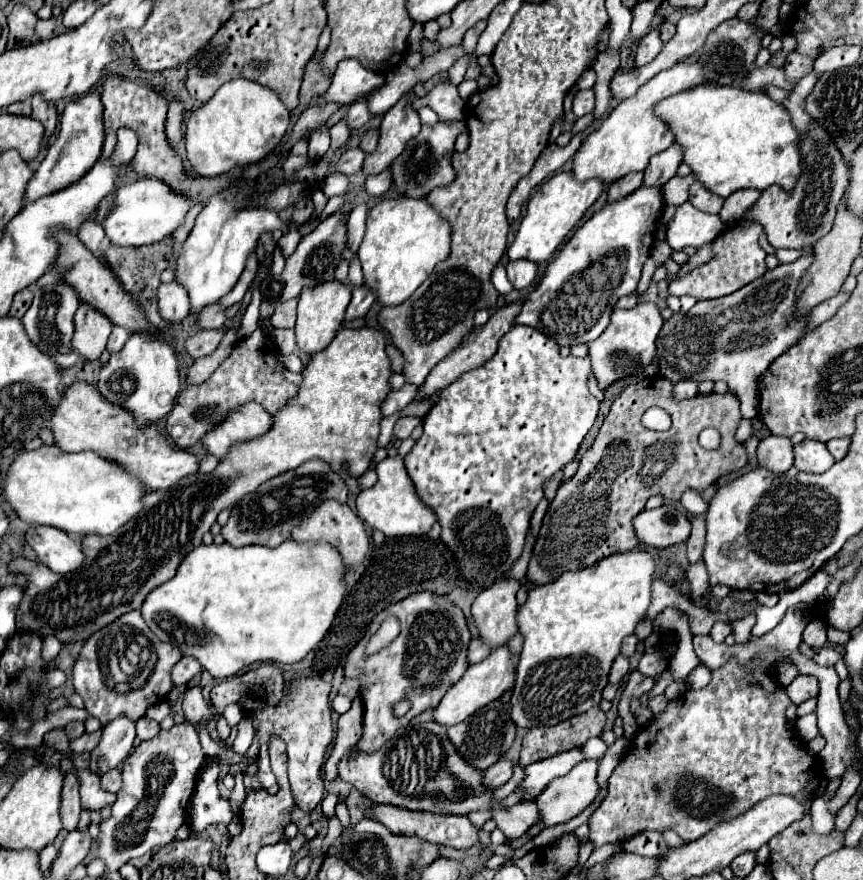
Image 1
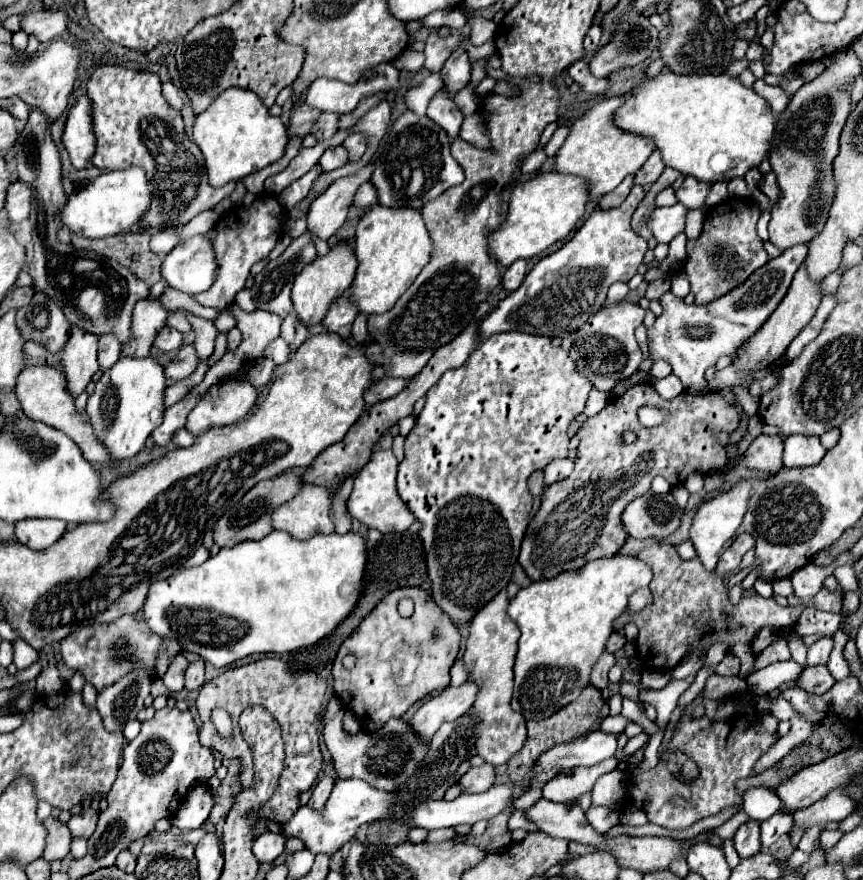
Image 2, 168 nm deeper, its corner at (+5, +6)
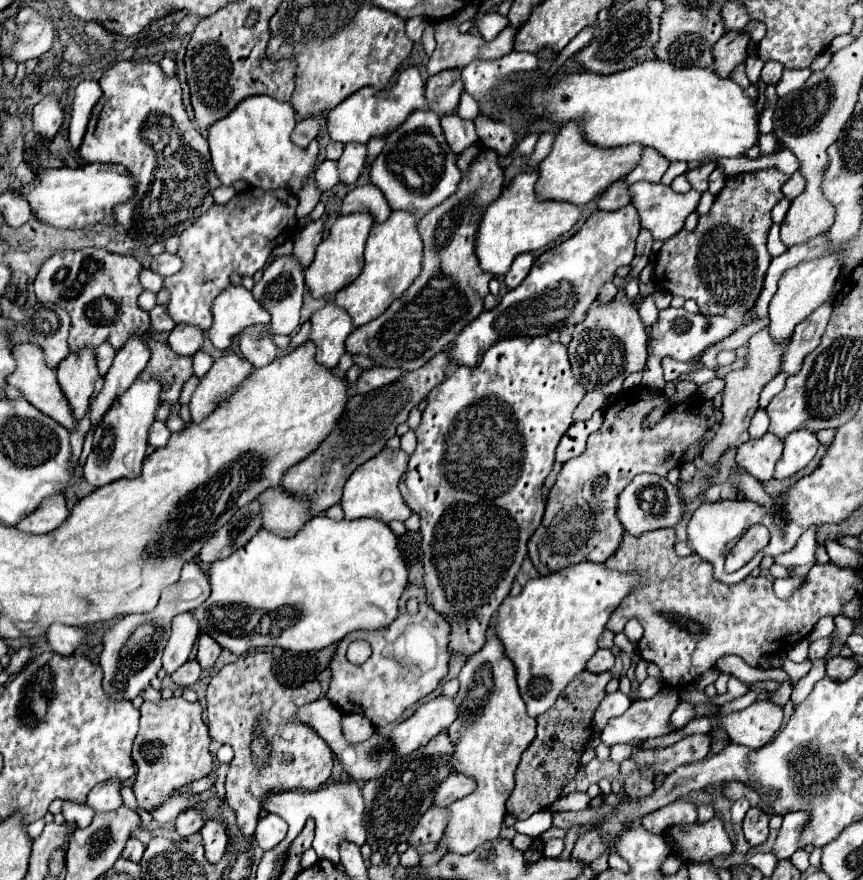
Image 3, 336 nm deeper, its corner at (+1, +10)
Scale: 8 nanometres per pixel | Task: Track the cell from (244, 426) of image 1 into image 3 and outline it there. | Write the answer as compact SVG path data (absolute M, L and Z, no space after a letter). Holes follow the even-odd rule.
M227 354L215 360L191 396L191 420L195 424L205 420L205 416L209 416L221 402L225 402L235 392L235 388L251 376L251 372L253 366L237 354Z

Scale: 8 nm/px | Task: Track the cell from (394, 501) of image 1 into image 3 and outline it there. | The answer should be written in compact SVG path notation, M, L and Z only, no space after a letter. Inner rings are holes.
M385 448L373 460L365 462L361 468L357 468L357 472L353 472L353 476L347 480L347 484L343 488L341 506L343 506L345 518L377 518L381 522L389 522L389 520L405 522L411 516L411 510L405 504L397 486L405 472L407 460L409 458L403 450Z

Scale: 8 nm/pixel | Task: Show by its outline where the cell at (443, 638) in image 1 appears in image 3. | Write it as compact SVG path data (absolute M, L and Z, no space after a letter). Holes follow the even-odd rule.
M409 584L399 598L399 616L389 624L389 628L379 630L355 630L347 634L331 660L333 680L327 698L333 700L345 714L361 714L375 728L385 728L395 722L411 704L431 694L437 684L447 676L449 670L449 636L451 626L445 616L441 616L433 606L427 604L425 588L419 584ZM407 598L419 600L419 614L411 616L405 610ZM365 640L371 644L373 654L363 666L353 666L345 658L345 650L351 642Z

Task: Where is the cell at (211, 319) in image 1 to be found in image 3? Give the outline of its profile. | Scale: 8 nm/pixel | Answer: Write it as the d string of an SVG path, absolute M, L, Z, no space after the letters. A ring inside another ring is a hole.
M155 306L149 312L149 316L151 316L151 328L153 328L153 332L171 332L177 326L173 322L173 318L169 316L169 312L167 312L165 306Z

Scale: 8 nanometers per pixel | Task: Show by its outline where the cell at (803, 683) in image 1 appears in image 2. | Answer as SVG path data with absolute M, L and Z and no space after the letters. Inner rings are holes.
M811 666L811 668L805 668L803 674L801 674L801 678L797 680L797 686L801 686L807 692L813 692L813 694L823 694L833 684L835 684L835 678L827 670L827 666Z

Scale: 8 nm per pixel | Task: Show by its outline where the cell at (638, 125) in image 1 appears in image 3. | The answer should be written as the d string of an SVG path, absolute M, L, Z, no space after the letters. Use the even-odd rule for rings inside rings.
M567 122L561 132L555 138L551 154L539 164L539 182L537 182L537 194L541 198L551 200L565 200L577 206L587 204L595 196L603 194L611 184L617 180L623 180L641 160L643 146L631 144L631 146L617 146L617 148L601 148L595 144L589 144L579 128L577 122Z

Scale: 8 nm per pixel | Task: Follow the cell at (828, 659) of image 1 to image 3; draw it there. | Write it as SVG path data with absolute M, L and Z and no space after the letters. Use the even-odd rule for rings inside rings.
M821 638L821 640L811 642L811 646L809 646L809 660L823 658L829 652L829 646L831 646L831 638Z

